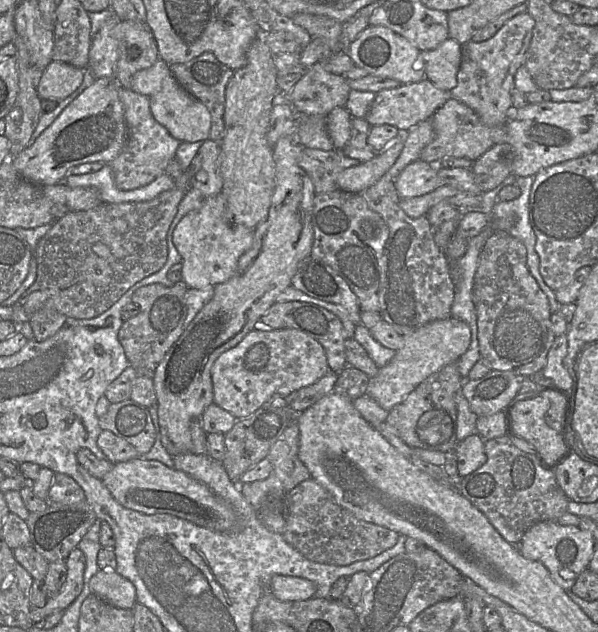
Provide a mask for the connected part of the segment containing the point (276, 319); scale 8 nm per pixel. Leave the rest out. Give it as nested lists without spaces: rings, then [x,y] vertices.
[[[301,301],[275,302],[255,325],[255,330],[296,329],[313,338],[324,348],[330,372],[339,373],[347,366],[345,354],[346,332],[341,320],[329,310]]]

